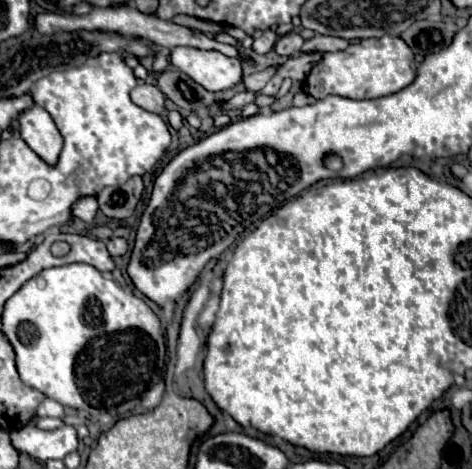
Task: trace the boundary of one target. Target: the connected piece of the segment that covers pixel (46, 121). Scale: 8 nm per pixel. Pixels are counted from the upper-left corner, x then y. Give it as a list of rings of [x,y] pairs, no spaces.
[[[37,104],[31,108],[25,108],[19,114],[19,136],[47,162],[55,164],[57,156],[63,148],[61,134],[57,132],[57,126],[53,118]]]

